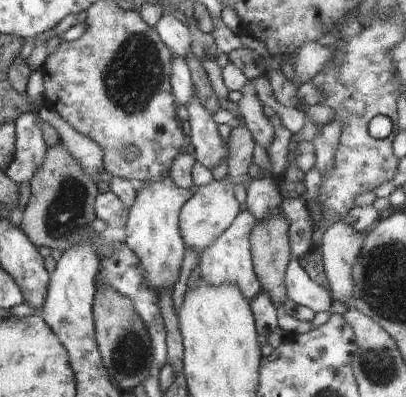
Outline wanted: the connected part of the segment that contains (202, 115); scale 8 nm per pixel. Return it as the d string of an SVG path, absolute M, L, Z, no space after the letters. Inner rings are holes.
M195 92L186 108L189 111L189 138L195 147L193 155L196 163L212 170L223 157L227 158L228 148L218 132L213 114L201 104Z

